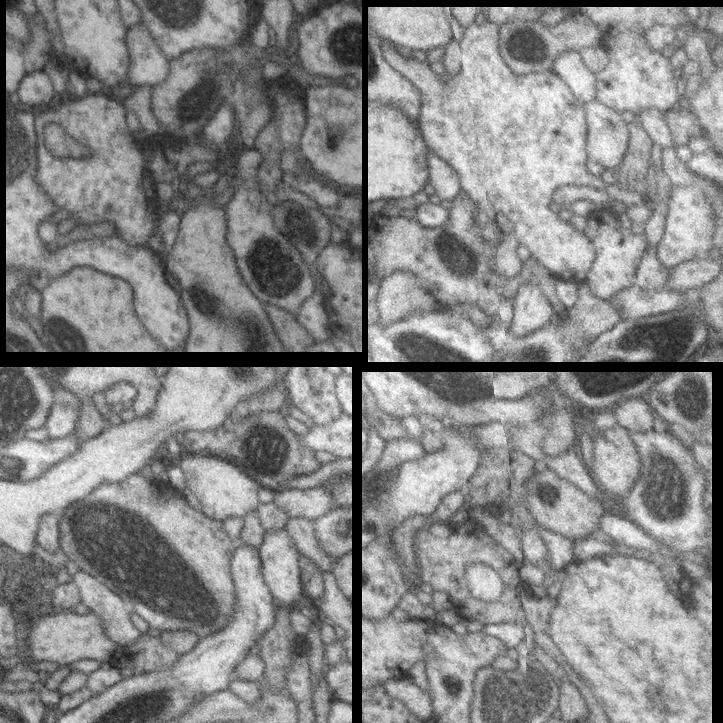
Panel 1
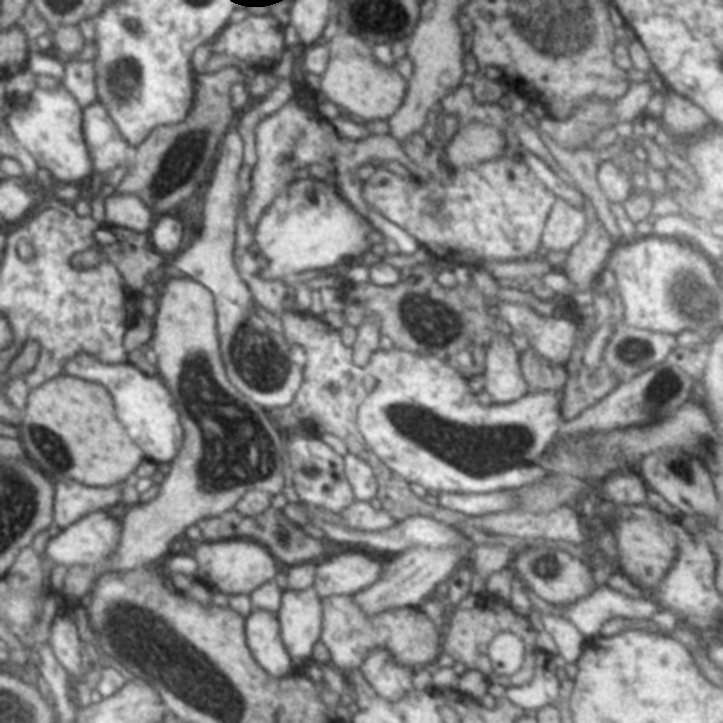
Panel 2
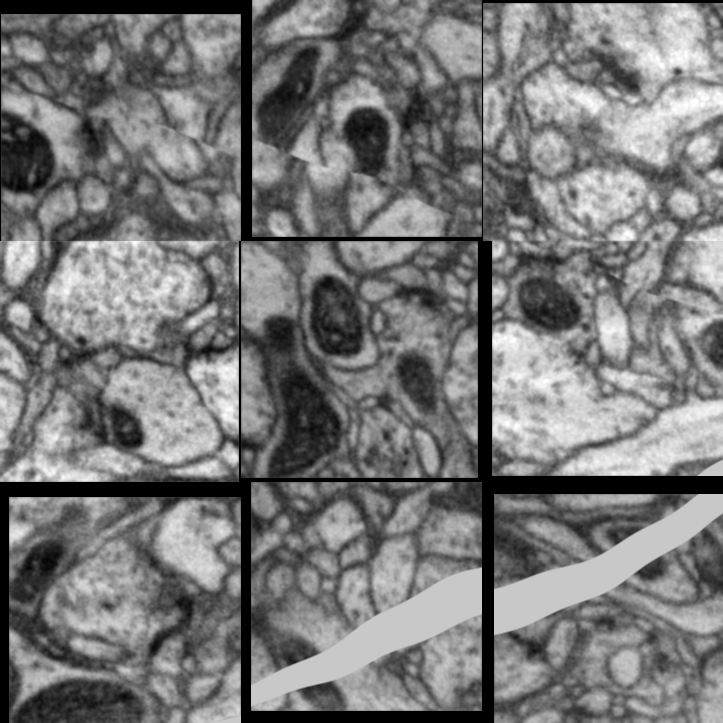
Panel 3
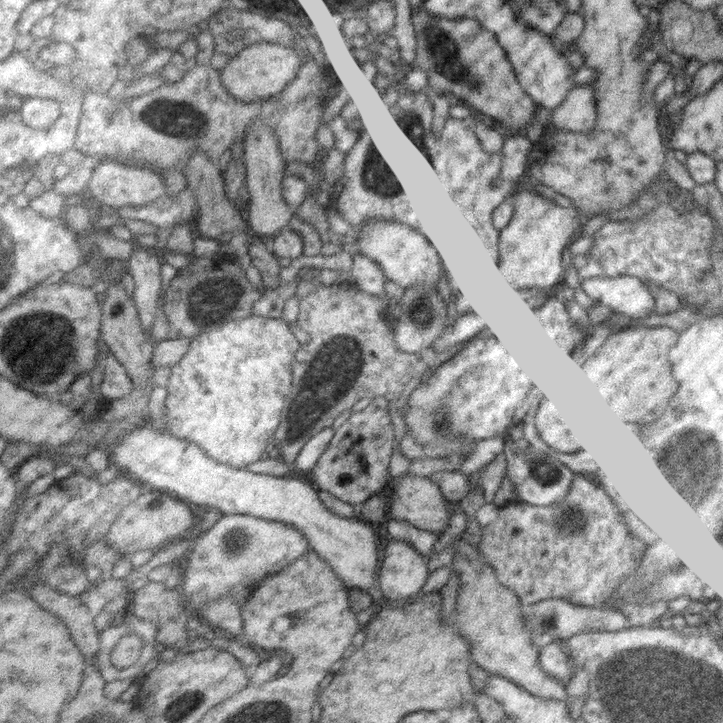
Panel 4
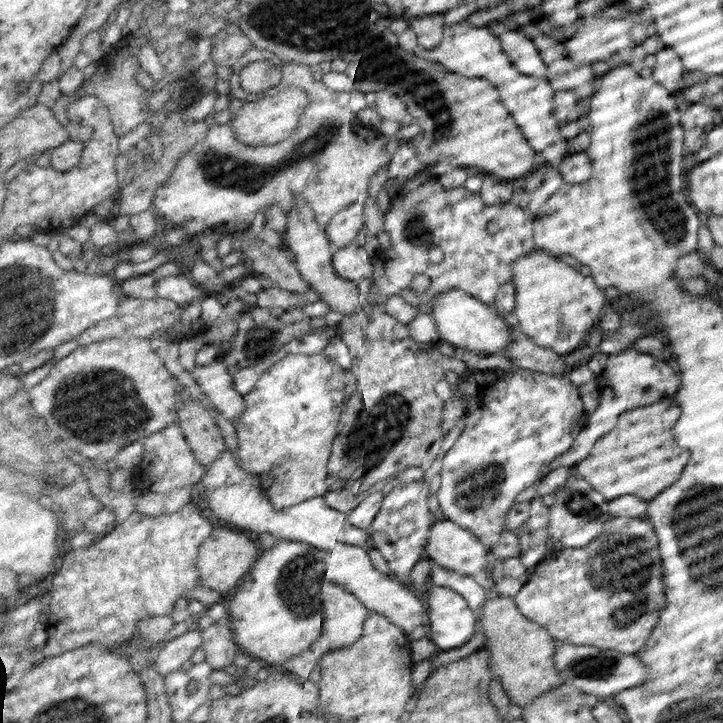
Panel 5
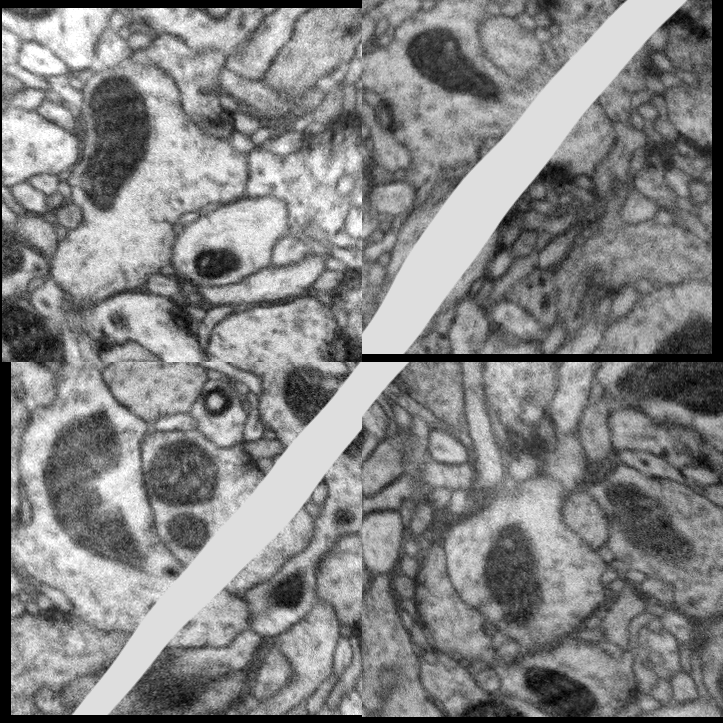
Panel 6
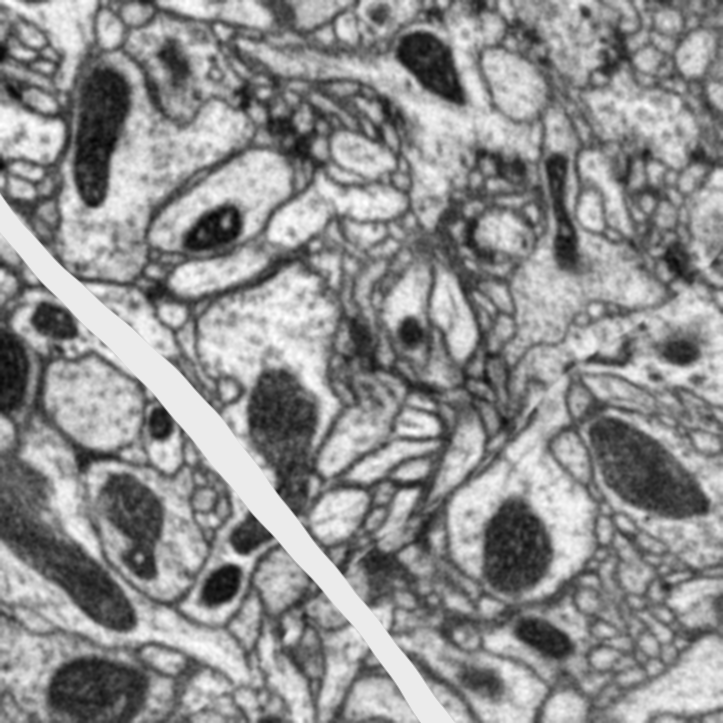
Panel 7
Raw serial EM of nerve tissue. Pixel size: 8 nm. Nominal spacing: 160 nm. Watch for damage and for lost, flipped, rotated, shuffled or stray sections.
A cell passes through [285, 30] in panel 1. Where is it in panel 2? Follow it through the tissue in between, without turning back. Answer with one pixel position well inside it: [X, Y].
[256, 356]

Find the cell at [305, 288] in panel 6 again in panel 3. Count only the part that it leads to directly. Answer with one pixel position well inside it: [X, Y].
[414, 226]

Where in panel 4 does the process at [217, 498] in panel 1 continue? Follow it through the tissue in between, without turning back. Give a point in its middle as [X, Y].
[415, 499]

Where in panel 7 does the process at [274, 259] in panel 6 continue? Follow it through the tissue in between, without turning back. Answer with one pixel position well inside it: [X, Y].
[291, 226]

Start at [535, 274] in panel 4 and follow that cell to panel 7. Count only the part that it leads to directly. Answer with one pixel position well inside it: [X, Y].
[232, 205]

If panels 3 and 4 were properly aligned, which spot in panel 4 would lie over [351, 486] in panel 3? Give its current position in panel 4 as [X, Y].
[415, 482]

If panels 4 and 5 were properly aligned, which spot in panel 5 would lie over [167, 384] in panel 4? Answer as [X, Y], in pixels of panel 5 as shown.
[219, 423]

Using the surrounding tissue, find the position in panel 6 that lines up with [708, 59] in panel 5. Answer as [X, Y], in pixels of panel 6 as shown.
[57, 32]

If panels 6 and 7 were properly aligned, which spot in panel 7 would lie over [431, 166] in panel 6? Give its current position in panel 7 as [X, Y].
[431, 181]

